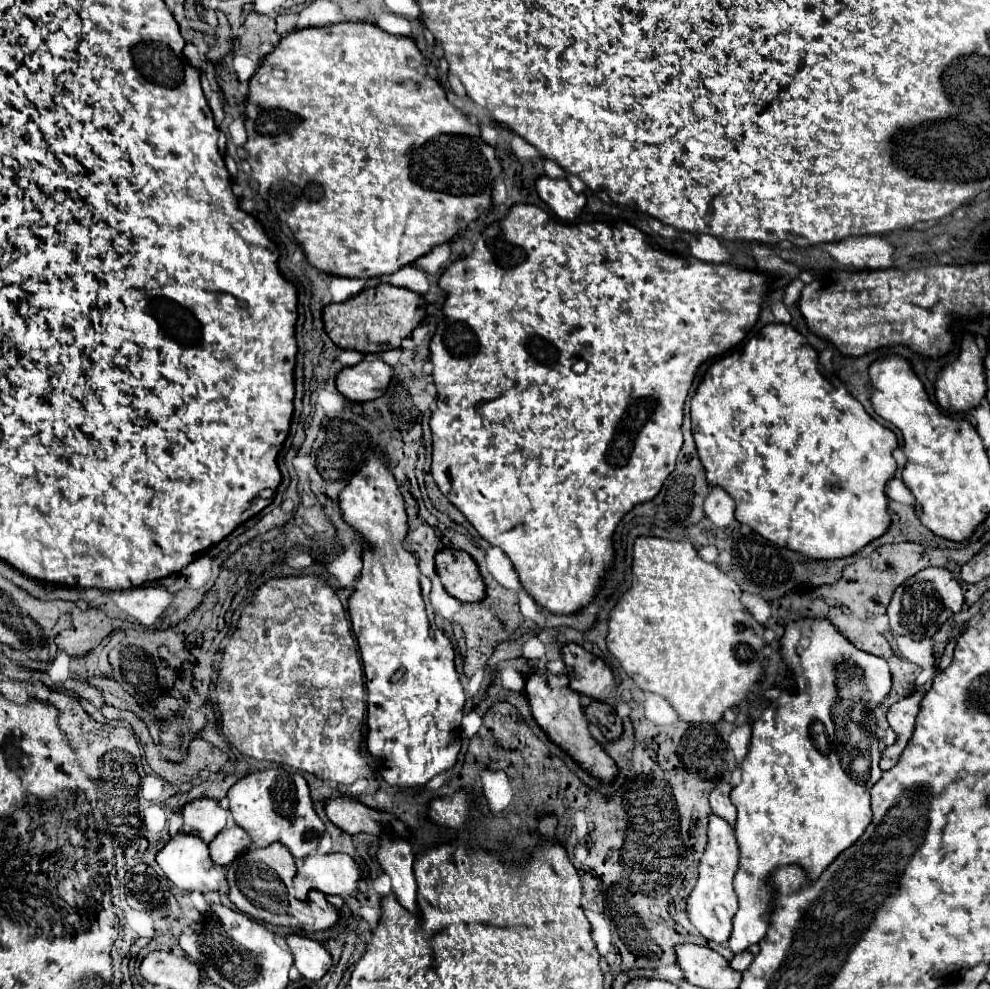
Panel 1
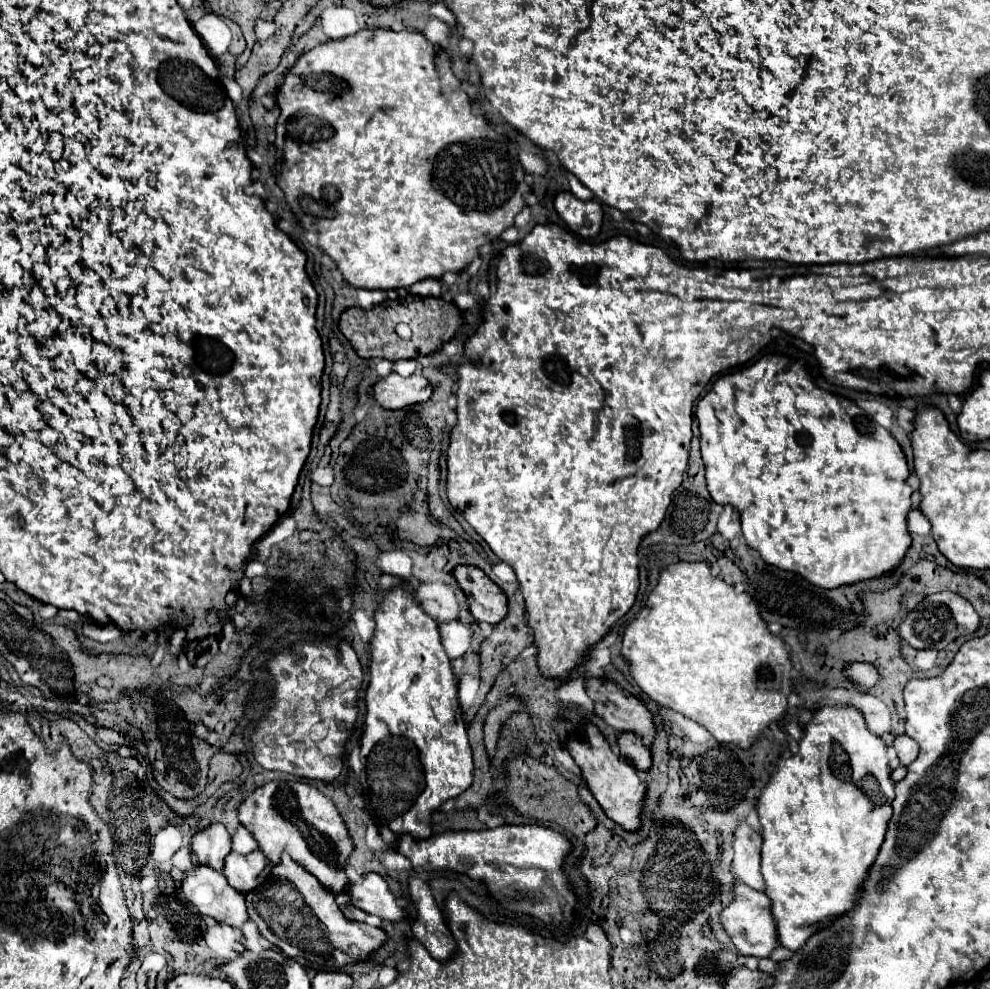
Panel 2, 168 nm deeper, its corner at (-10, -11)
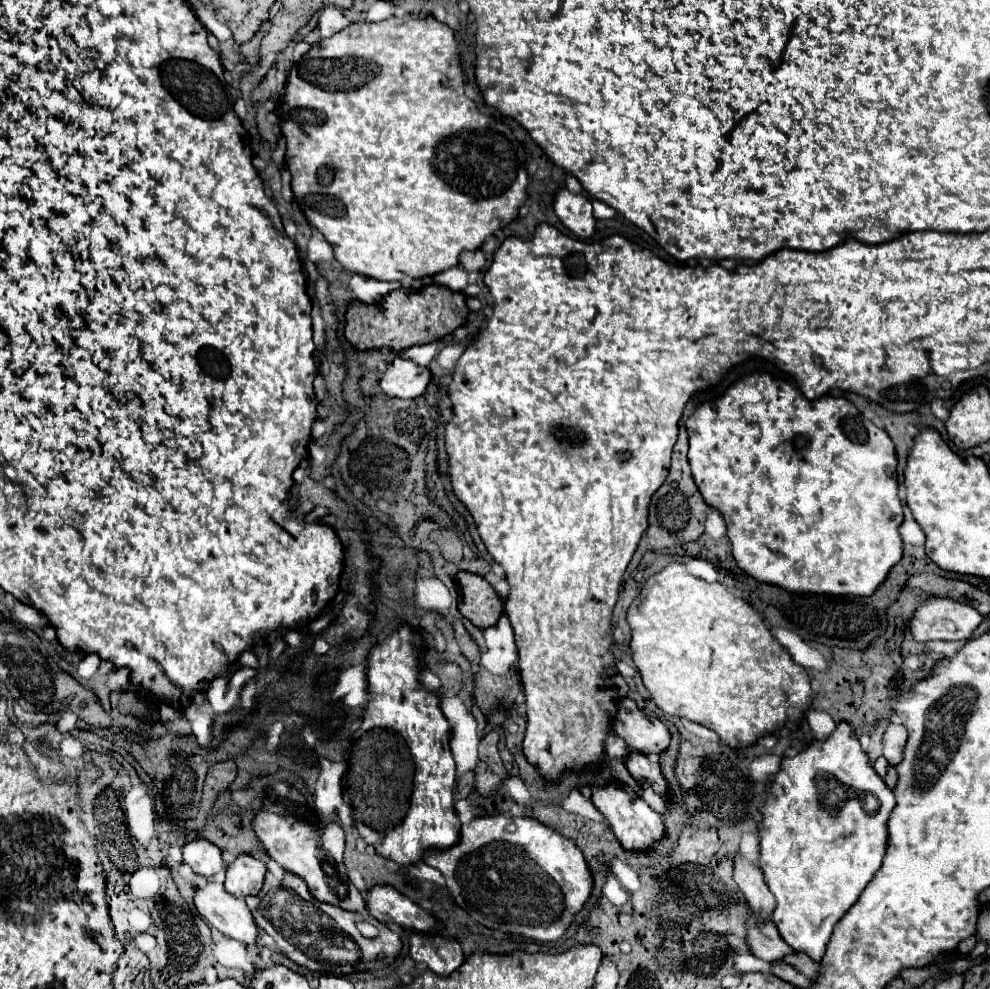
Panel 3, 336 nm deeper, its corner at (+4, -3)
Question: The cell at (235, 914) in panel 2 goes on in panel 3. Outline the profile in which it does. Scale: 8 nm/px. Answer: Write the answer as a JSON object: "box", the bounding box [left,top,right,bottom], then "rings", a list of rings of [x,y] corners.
{"box":[196,873,258,945],"rings":[[[224,873],[217,874],[208,880],[208,885],[200,885],[196,889],[196,909],[226,937],[232,937],[244,945],[256,945],[258,925],[244,899],[236,899],[224,889],[224,880]]]}

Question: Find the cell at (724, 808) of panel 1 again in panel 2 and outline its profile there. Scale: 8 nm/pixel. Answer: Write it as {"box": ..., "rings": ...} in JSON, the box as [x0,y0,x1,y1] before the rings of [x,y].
{"box":[732,821,766,891],"rings":[[[738,821],[734,831],[736,855],[734,855],[732,871],[734,877],[738,877],[742,883],[758,891],[766,887],[760,873],[760,847],[762,847],[762,837],[758,835],[758,831],[750,829],[746,821]]]}

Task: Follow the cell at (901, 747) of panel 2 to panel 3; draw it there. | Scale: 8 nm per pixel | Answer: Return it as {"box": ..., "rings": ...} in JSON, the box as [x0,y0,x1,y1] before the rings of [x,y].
{"box":[884,723,906,767],"rings":[[[892,723],[884,733],[884,757],[892,767],[898,767],[904,759],[904,745],[906,745],[906,727]]]}

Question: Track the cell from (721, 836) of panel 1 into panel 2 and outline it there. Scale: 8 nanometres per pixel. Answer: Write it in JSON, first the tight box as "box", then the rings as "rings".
{"box":[720,881,776,957],"rings":[[[734,881],[734,897],[730,901],[728,907],[724,907],[724,911],[720,913],[720,923],[724,927],[724,931],[730,935],[734,947],[742,953],[742,955],[754,955],[754,957],[768,957],[776,947],[776,923],[770,917],[770,901],[762,891],[750,889],[746,883],[742,881]]]}

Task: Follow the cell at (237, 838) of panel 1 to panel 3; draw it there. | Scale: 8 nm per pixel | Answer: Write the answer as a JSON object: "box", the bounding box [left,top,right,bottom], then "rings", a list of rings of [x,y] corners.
{"box":[226,855,266,899],"rings":[[[238,855],[226,869],[226,891],[238,899],[258,895],[264,883],[266,865],[252,855]]]}

